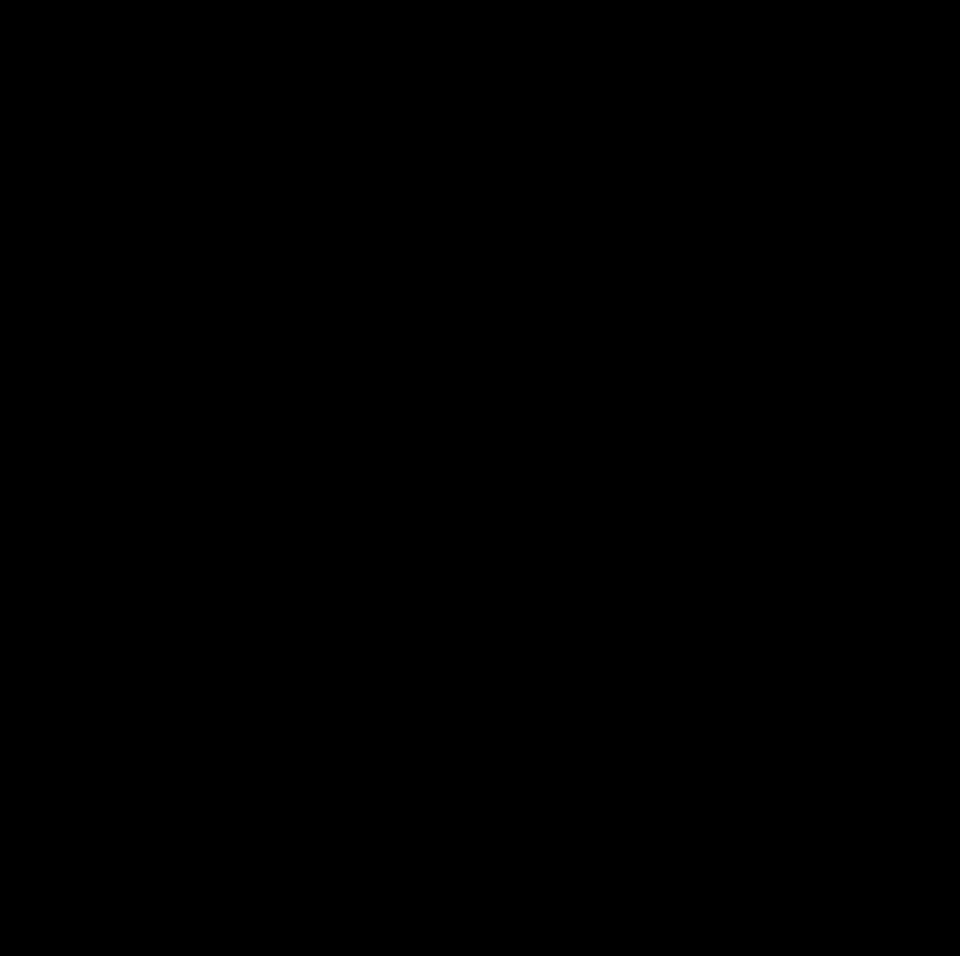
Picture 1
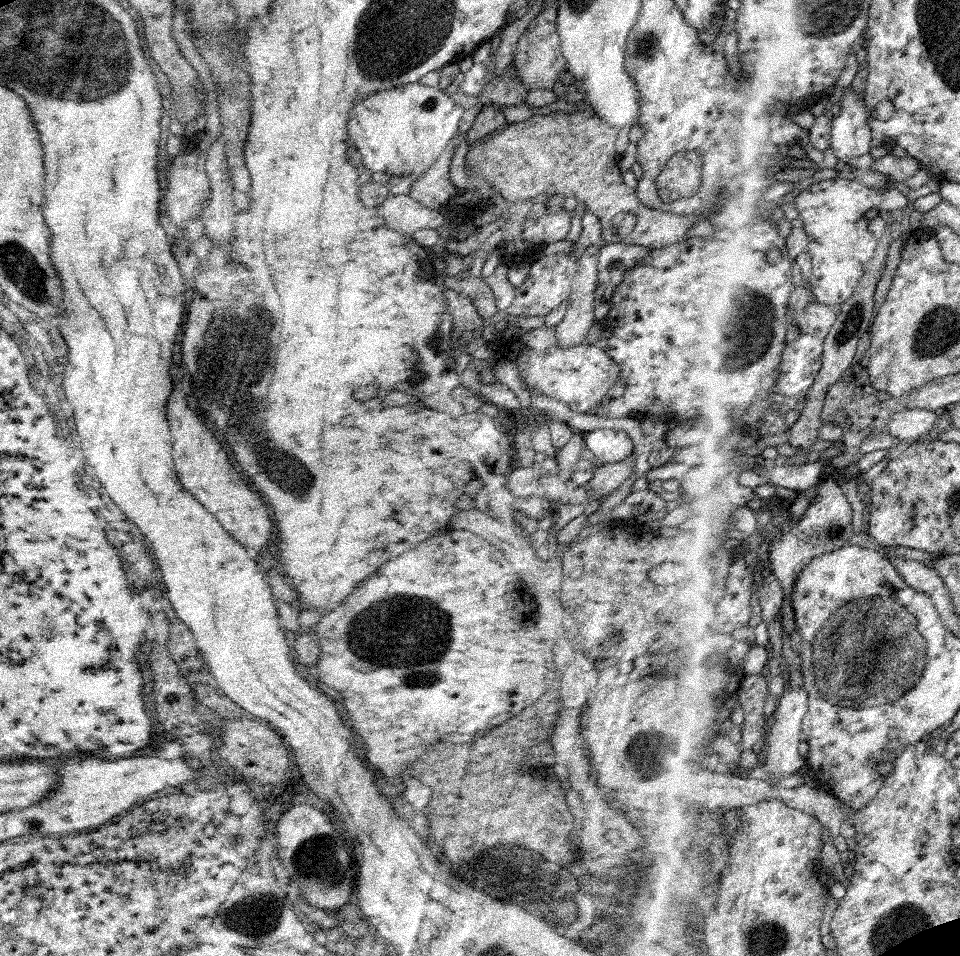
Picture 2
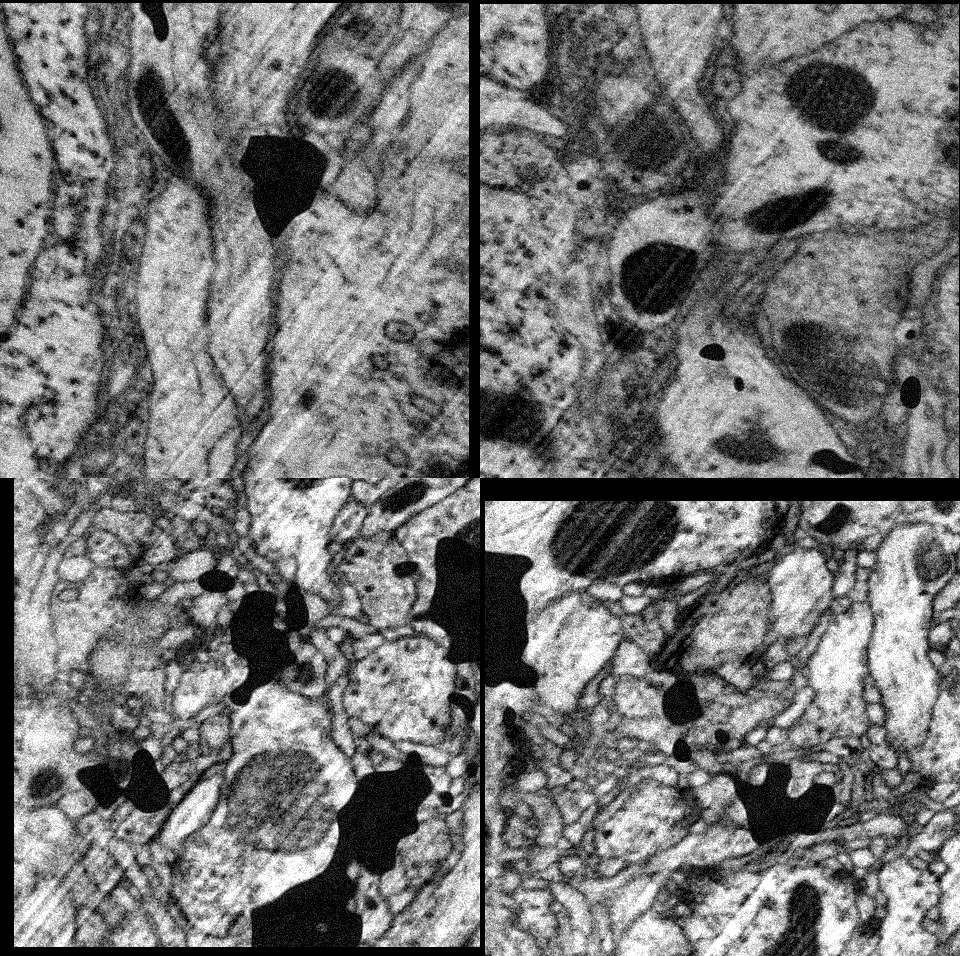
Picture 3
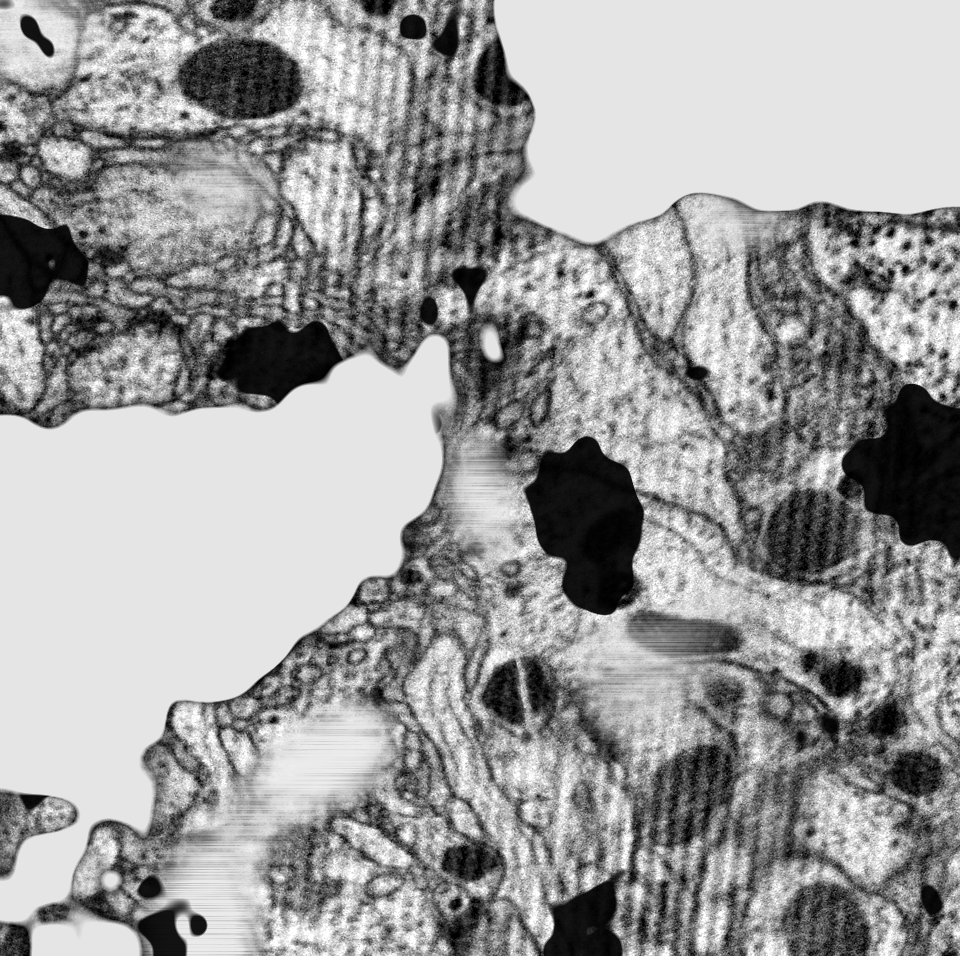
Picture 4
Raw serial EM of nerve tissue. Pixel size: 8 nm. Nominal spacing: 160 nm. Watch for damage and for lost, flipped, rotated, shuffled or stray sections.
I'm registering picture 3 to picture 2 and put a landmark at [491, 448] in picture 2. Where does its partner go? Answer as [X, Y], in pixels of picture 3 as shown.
[512, 949]

